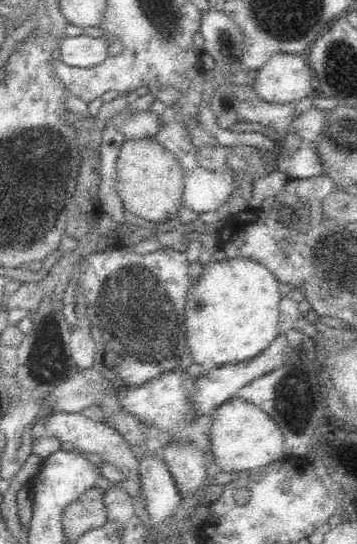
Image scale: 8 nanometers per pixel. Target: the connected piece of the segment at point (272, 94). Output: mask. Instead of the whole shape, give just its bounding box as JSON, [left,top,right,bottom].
[249,53,314,105]

